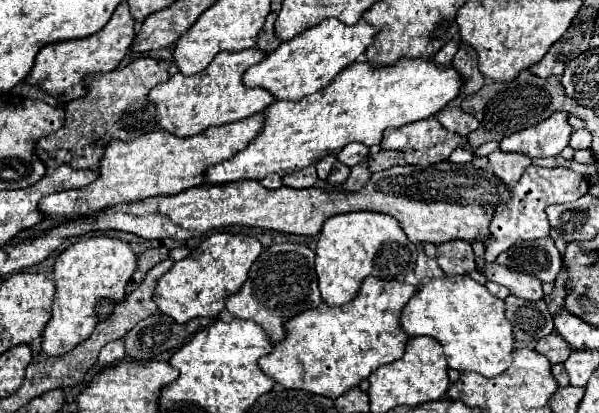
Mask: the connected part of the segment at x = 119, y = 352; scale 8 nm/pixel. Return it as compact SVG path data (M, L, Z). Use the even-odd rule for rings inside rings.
M115 340L115 342L109 342L107 346L103 346L103 350L99 352L99 366L105 368L105 366L111 366L115 364L117 360L125 358L125 344L123 340Z

